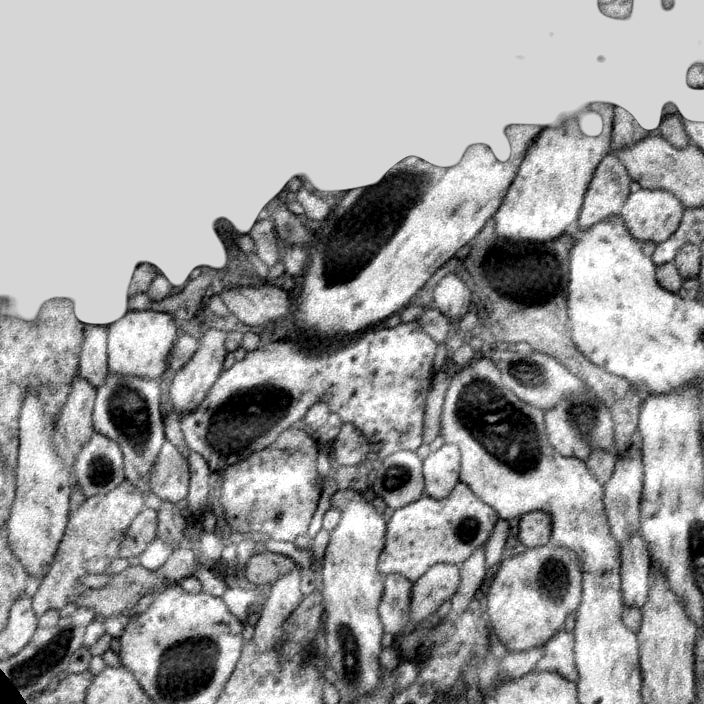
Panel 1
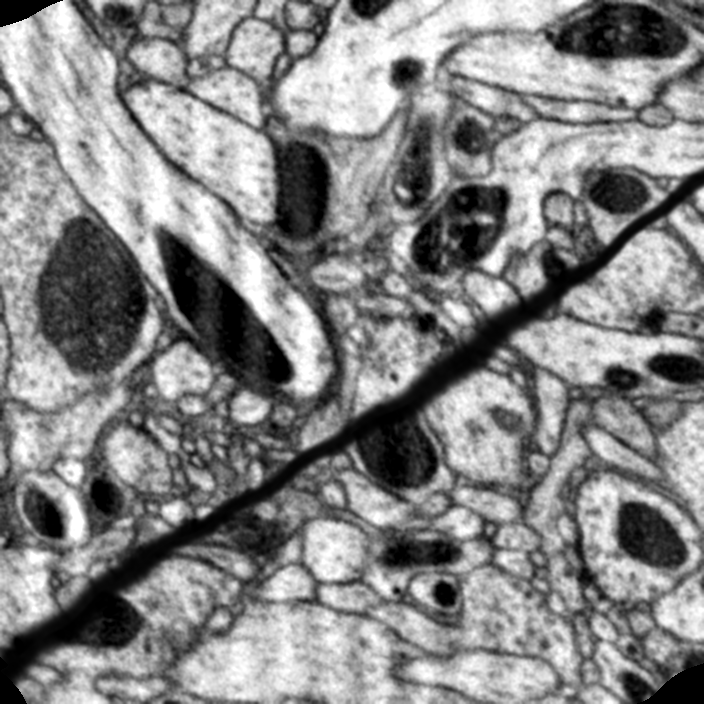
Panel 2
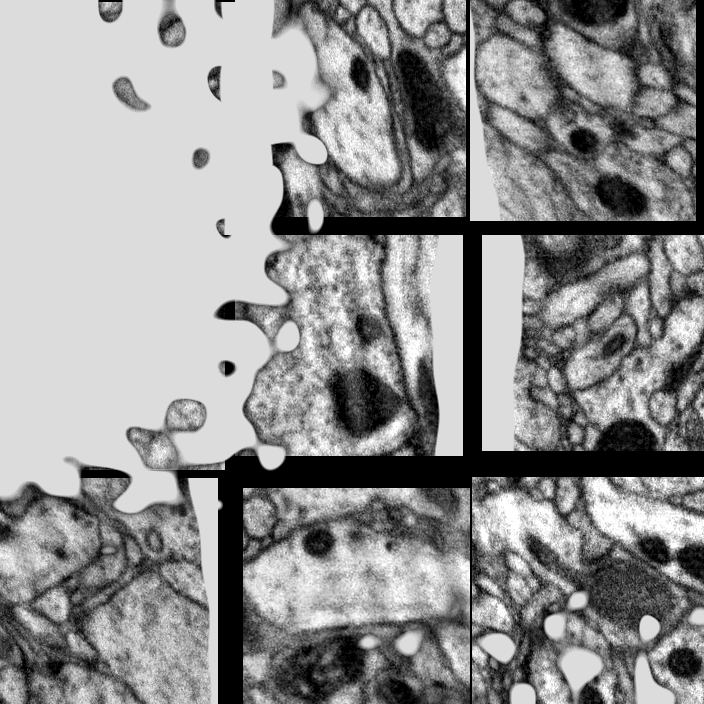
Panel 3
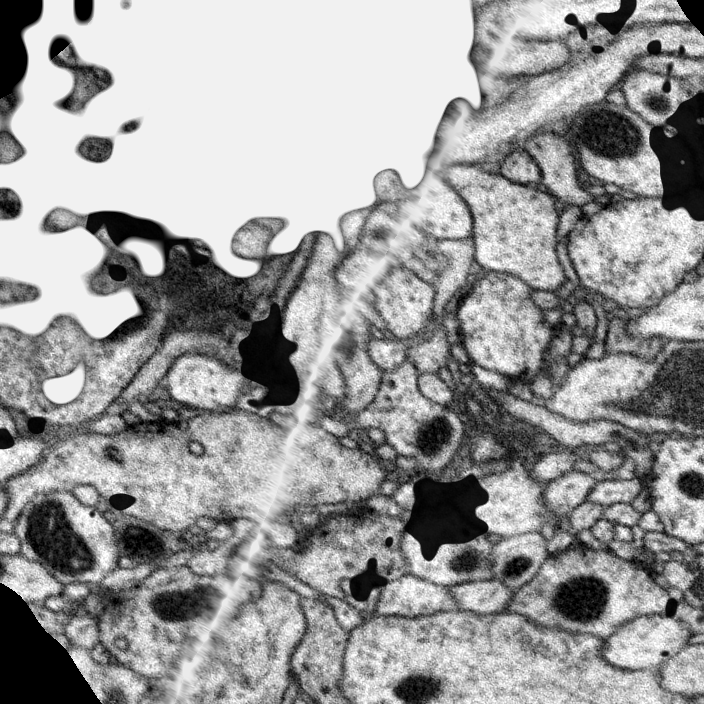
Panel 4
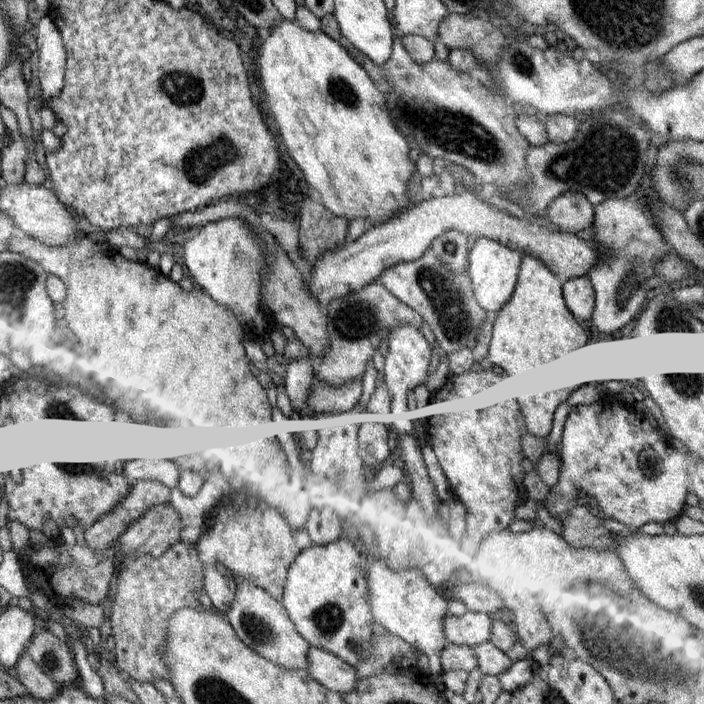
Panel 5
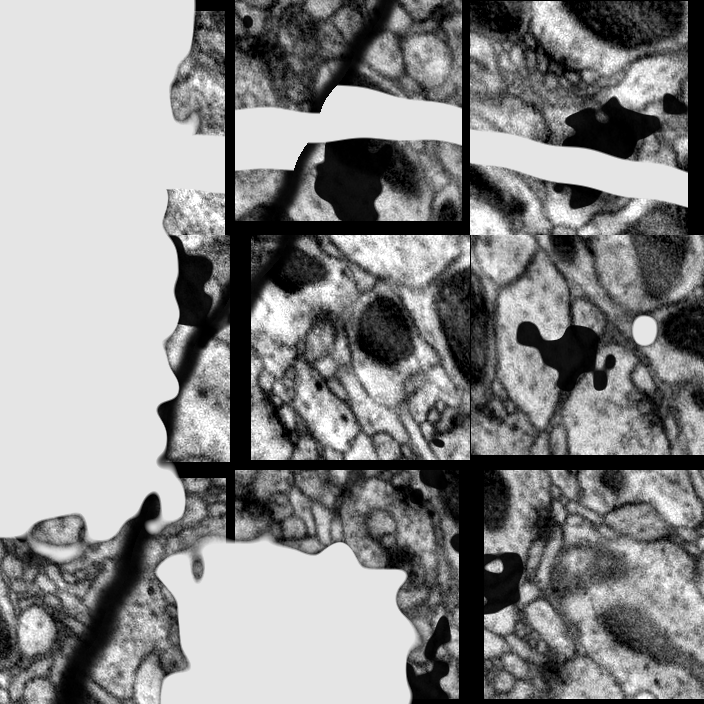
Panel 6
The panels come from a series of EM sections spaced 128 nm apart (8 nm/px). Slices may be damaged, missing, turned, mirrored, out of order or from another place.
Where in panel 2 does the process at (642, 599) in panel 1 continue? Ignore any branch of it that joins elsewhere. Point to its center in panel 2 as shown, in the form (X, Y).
(576, 112)

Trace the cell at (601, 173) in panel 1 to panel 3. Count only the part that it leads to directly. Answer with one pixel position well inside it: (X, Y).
(372, 28)

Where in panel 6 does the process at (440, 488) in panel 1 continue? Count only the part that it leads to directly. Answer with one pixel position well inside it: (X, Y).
(505, 244)

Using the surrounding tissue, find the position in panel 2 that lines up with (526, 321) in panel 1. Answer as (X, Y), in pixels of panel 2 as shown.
(348, 192)

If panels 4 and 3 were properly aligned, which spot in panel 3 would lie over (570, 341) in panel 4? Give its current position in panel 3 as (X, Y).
(555, 486)

